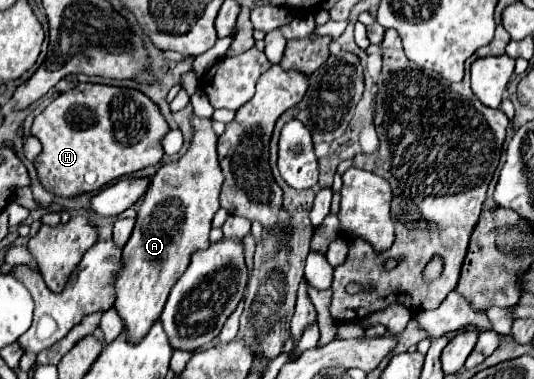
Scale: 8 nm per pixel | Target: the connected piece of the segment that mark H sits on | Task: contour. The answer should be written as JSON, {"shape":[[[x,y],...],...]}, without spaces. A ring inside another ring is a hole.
{"shape":[[[78,84],[76,88],[56,96],[36,118],[30,134],[42,142],[42,152],[34,160],[34,168],[40,184],[60,198],[78,198],[86,192],[96,192],[106,184],[134,174],[146,166],[156,166],[162,156],[162,136],[168,132],[168,124],[162,118],[158,106],[138,90],[104,86],[104,84]]]}

